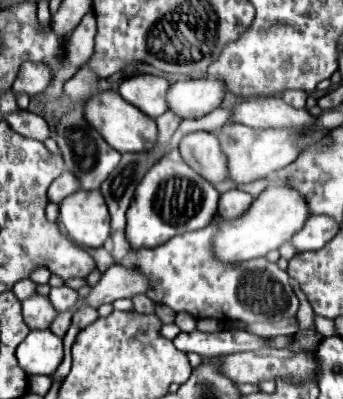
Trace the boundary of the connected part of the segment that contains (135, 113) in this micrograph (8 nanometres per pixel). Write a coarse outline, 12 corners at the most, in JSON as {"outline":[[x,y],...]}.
{"outline":[[114,90],[96,92],[84,118],[122,154],[150,150],[156,122]]}

